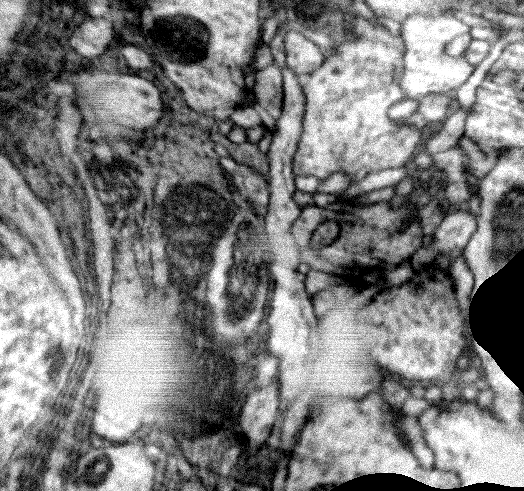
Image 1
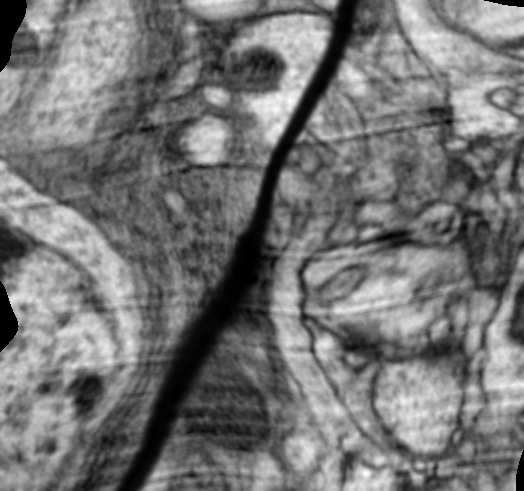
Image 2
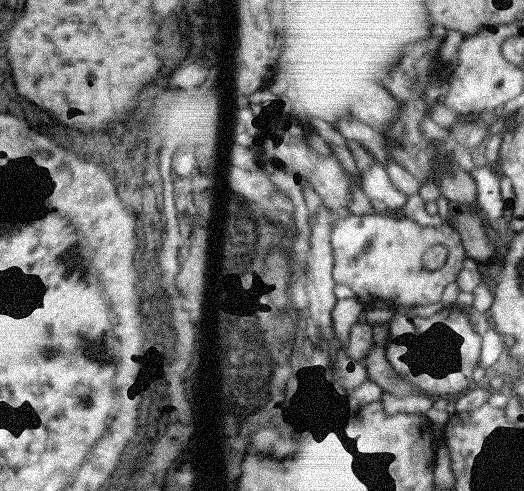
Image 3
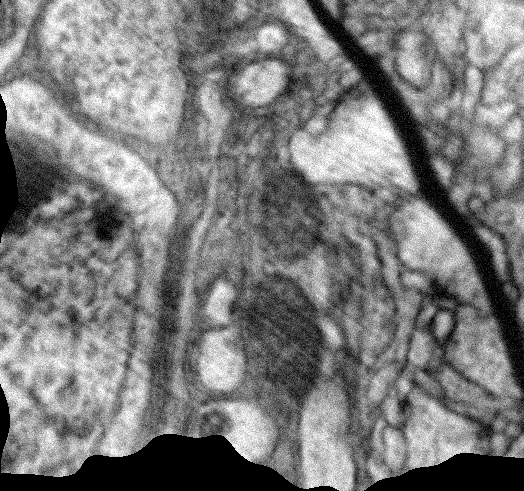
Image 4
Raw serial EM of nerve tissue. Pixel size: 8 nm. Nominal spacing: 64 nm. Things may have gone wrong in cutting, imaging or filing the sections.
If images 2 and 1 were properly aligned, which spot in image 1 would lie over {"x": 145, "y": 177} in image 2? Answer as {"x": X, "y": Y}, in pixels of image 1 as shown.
{"x": 76, "y": 131}

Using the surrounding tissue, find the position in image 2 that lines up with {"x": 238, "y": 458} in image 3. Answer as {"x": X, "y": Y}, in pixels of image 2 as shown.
{"x": 244, "y": 483}

